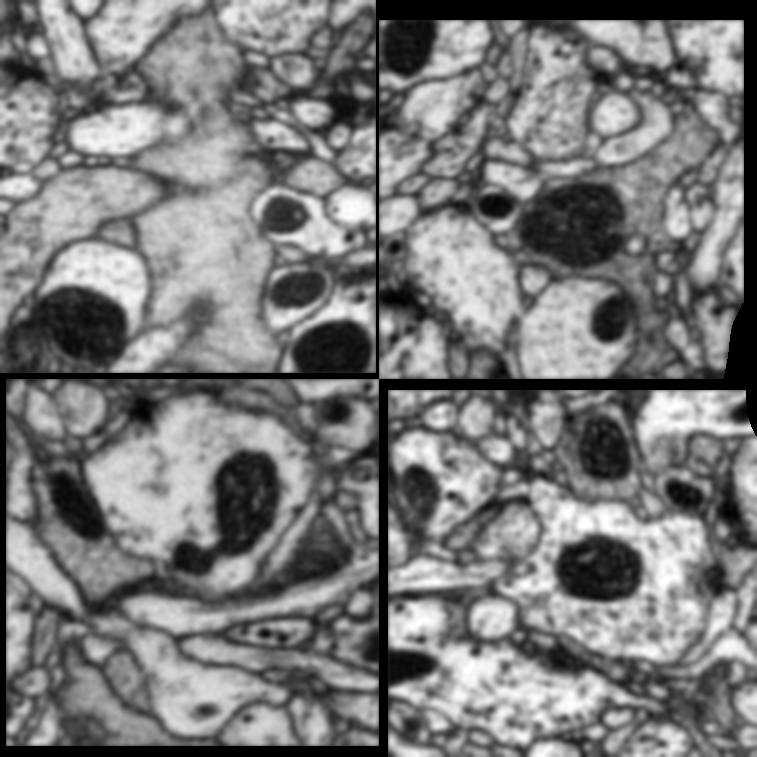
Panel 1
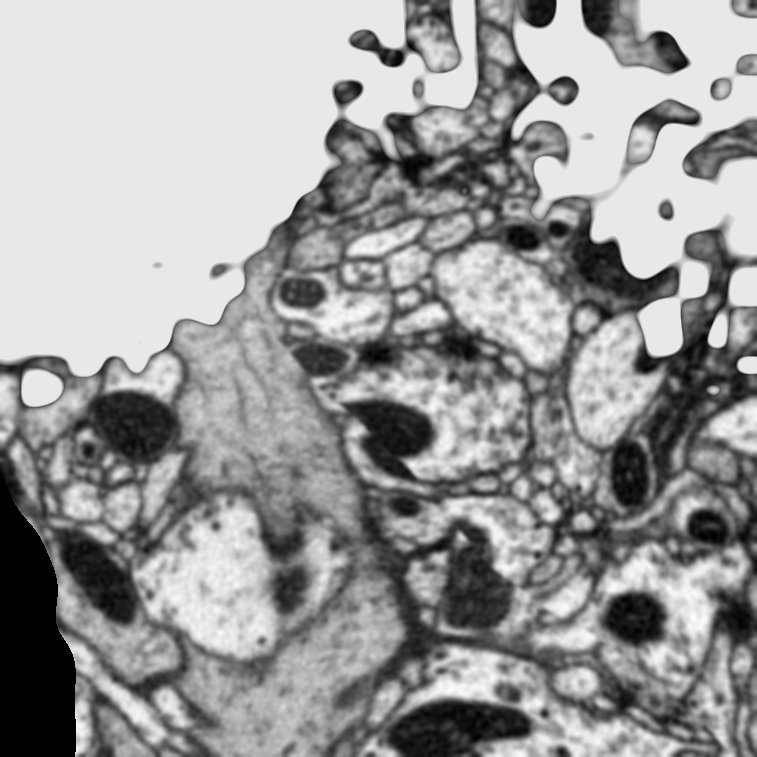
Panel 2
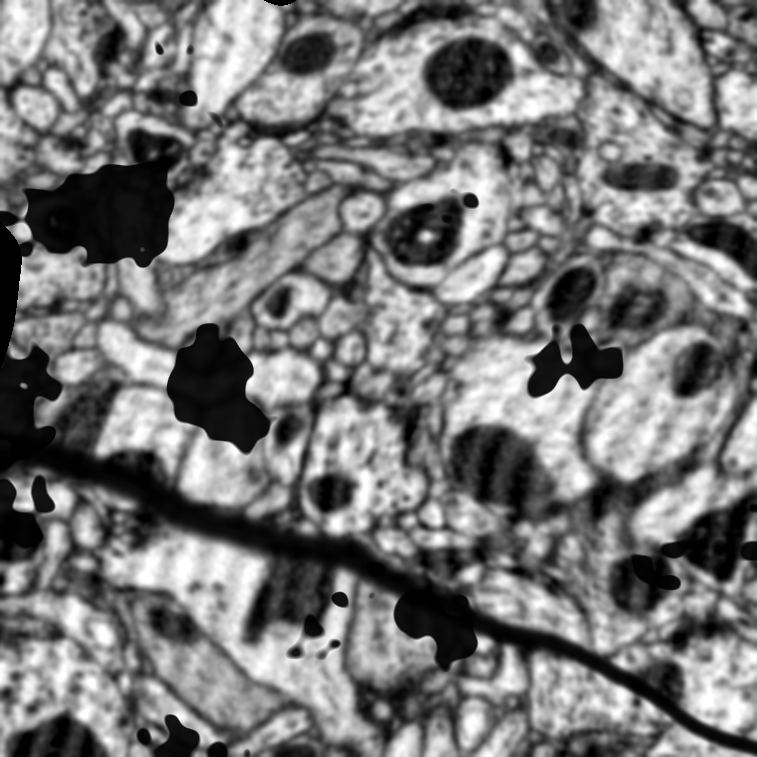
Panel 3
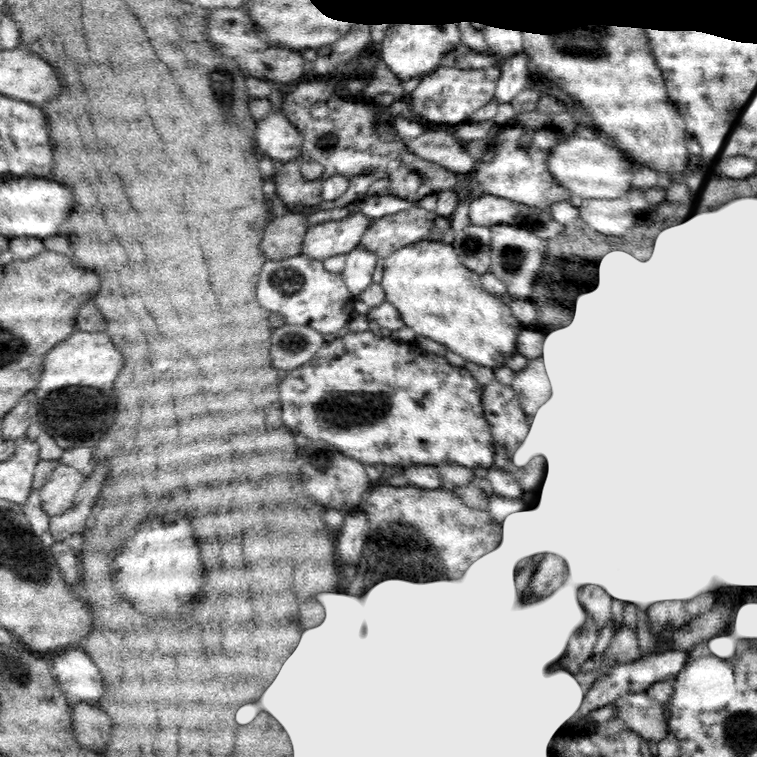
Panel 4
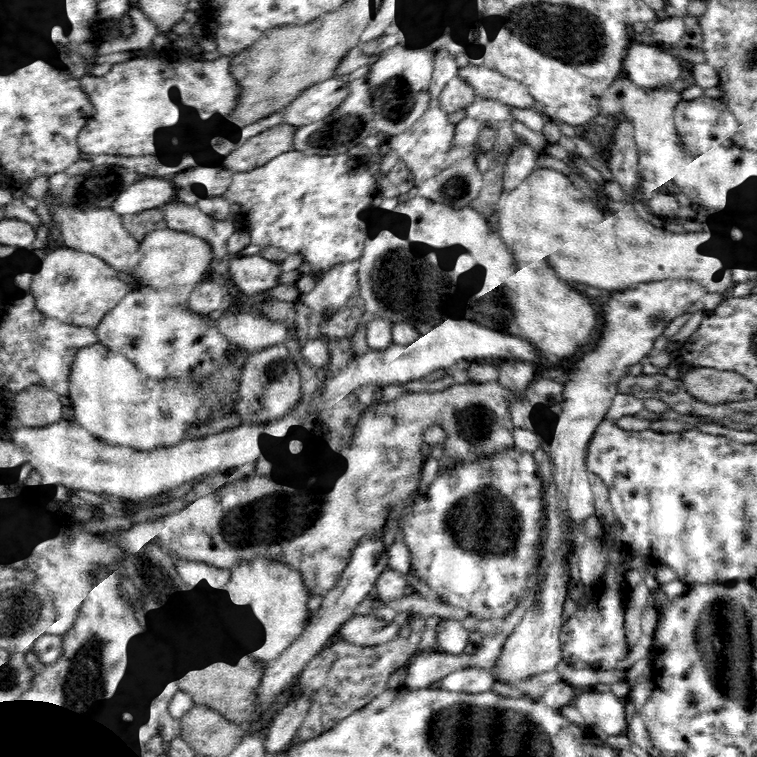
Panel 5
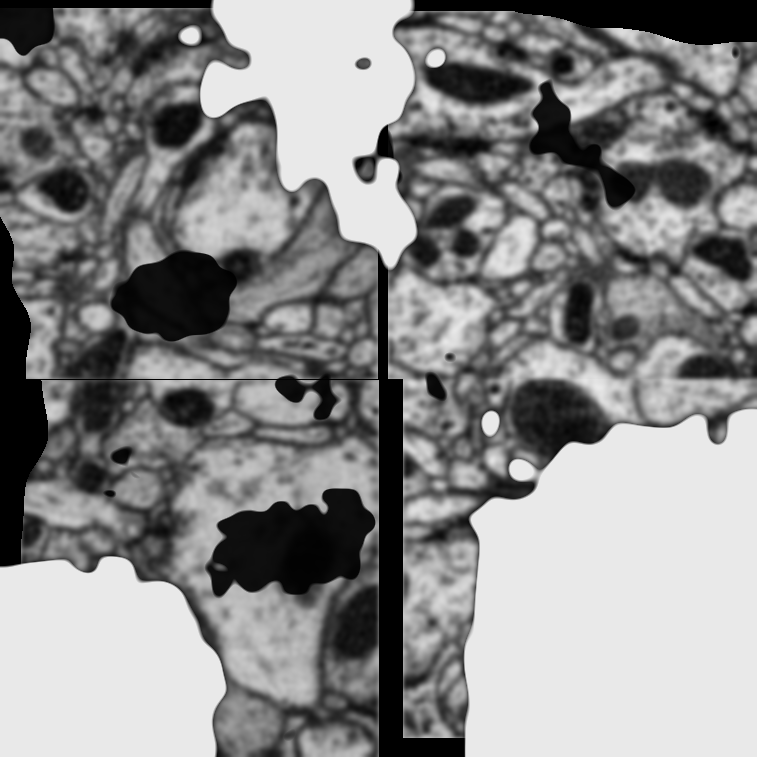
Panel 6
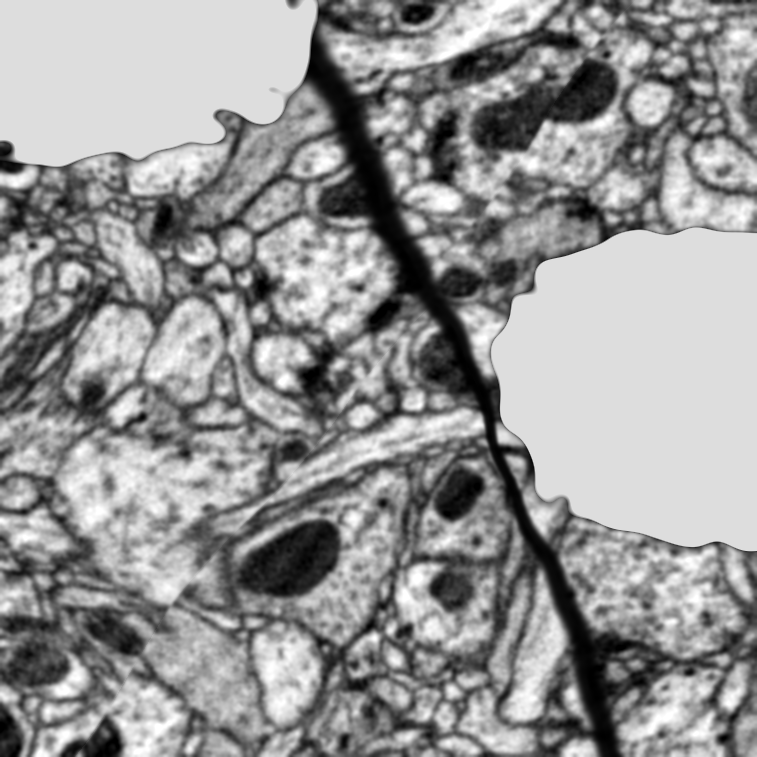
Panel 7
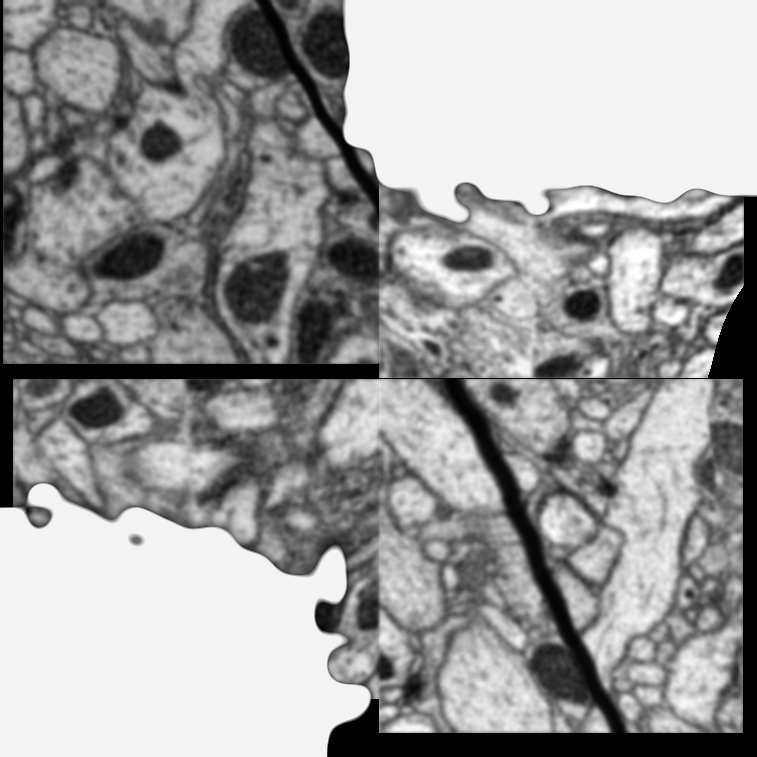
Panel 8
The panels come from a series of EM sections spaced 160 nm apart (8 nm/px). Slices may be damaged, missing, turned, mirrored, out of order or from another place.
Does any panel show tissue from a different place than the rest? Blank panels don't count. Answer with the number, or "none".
8

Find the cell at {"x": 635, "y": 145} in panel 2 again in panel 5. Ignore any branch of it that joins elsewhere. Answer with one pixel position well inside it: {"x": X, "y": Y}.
{"x": 651, "y": 67}

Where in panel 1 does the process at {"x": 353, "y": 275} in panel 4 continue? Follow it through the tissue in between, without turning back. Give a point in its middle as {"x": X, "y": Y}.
{"x": 394, "y": 215}

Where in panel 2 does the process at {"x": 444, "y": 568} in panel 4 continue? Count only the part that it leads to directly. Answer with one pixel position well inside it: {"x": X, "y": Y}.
{"x": 489, "y": 544}

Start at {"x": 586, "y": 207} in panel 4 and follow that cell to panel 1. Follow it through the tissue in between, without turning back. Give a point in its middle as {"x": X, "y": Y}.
{"x": 657, "y": 123}

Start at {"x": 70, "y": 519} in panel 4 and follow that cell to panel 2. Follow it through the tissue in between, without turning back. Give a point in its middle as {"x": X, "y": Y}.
{"x": 162, "y": 475}

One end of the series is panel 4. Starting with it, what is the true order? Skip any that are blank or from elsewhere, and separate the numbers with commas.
4, 2, 1, 3, 6, 7, 5

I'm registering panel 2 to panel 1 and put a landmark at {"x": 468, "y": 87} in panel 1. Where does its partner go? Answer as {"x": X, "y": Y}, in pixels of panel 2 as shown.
{"x": 463, "y": 118}

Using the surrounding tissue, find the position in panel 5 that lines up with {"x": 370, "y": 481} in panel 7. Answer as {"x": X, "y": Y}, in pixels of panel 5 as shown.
{"x": 370, "y": 418}

